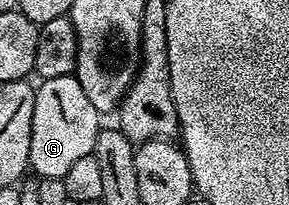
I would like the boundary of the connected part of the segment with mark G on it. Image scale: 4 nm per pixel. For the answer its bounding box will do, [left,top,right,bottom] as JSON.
[29,74,103,179]

